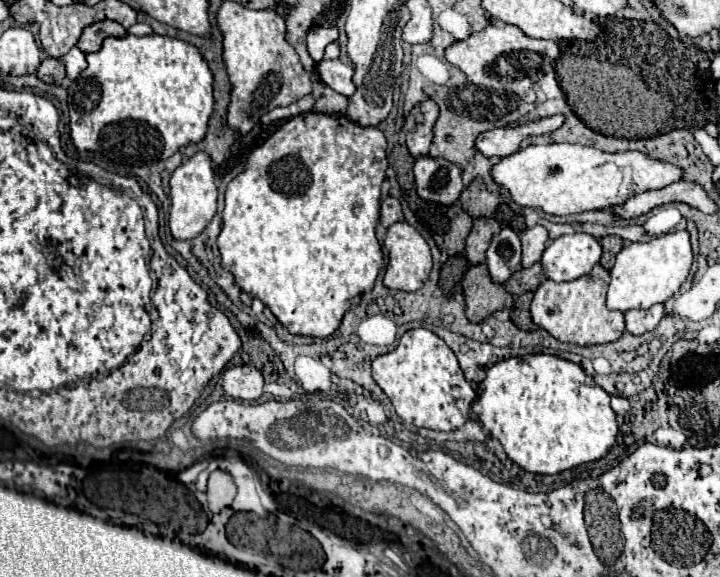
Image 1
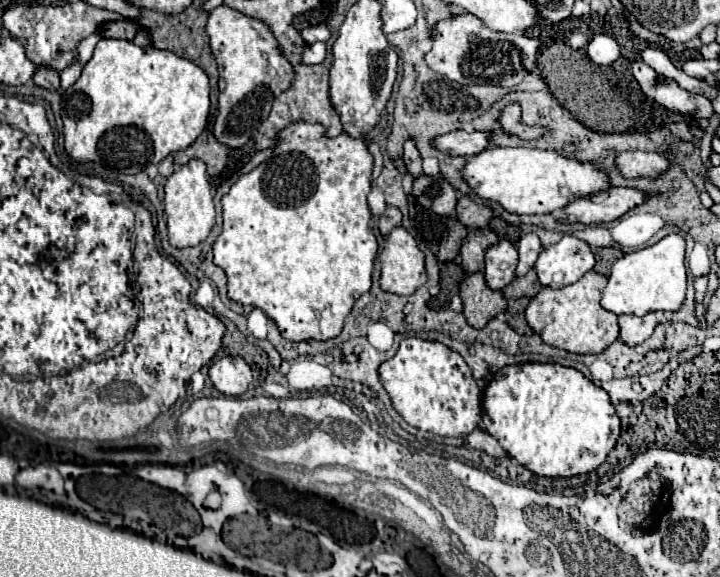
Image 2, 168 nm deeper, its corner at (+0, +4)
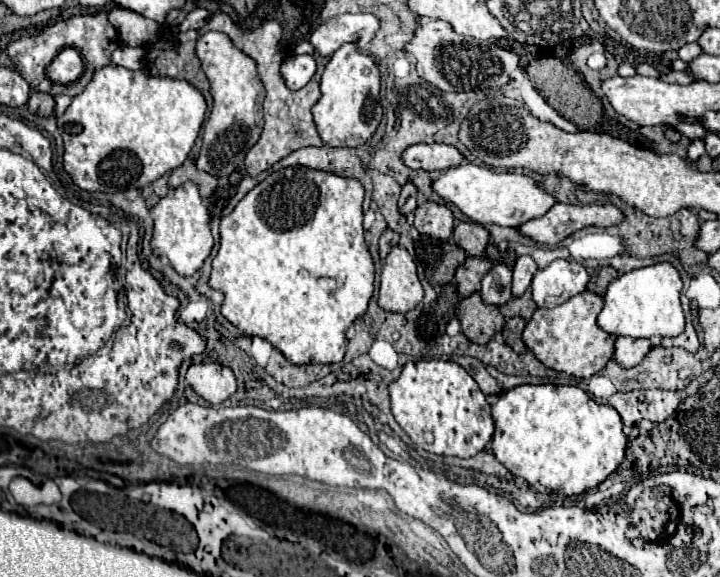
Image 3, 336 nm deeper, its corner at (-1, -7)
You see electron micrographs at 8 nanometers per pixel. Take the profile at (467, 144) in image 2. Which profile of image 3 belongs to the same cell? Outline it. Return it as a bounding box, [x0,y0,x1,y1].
[402,143,464,171]

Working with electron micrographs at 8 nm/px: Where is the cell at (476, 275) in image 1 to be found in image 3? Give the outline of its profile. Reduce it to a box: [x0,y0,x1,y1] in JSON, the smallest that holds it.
[456,293,504,345]

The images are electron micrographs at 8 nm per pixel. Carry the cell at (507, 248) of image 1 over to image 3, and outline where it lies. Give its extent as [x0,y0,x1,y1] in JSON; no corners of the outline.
[480,263,512,305]

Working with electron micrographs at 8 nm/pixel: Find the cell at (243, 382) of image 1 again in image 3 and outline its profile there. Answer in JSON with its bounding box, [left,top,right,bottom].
[184,363,236,405]

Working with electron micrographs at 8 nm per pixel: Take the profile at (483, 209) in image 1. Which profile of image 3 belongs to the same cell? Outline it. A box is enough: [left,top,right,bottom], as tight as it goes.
[452,223,488,257]

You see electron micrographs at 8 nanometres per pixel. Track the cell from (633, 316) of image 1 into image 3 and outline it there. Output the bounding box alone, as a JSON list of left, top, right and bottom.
[614,337,650,367]

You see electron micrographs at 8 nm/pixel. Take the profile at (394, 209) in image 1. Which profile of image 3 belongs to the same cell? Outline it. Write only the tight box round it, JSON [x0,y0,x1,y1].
[378,229,398,261]

